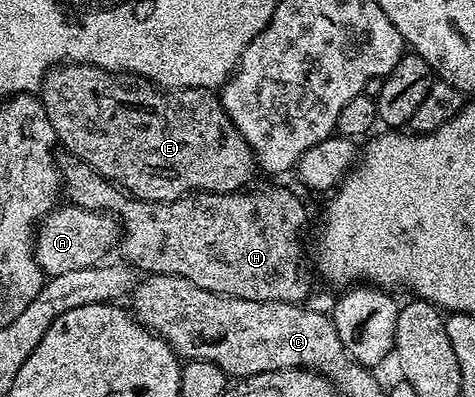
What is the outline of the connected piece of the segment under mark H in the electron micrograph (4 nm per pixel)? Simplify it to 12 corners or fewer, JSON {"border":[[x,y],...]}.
{"border":[[76,163],[122,259],[249,302],[306,301],[287,188],[136,200]]}

